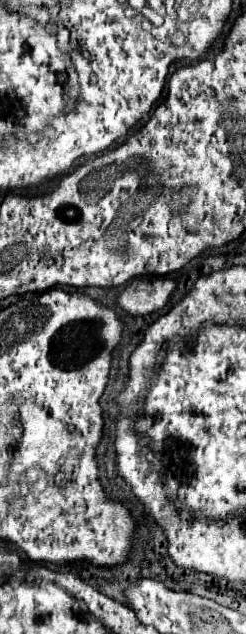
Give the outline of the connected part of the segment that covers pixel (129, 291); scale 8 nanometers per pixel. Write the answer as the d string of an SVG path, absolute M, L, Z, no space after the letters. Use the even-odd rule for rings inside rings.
M137 278L117 296L117 306L133 316L157 312L167 304L175 284L169 278Z

